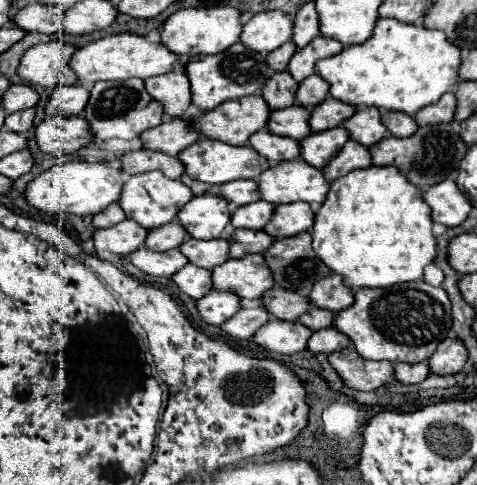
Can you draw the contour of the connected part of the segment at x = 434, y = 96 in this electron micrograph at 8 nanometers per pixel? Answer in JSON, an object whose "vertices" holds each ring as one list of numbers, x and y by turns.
{"vertices":[[381,18,367,42,347,46,339,54,319,60,315,70,325,82,329,82,329,96,335,100,355,108,375,106,415,116,421,108,435,104,459,82,459,64,459,48,449,44,443,32,403,24,393,18]]}

